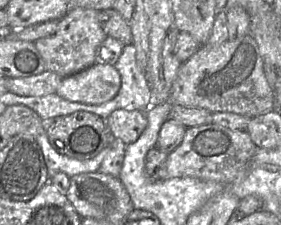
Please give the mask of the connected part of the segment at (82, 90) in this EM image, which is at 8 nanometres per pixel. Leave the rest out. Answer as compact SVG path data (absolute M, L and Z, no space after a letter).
M97 64L63 78L55 94L70 102L100 105L112 100L121 87L121 76L113 65Z

